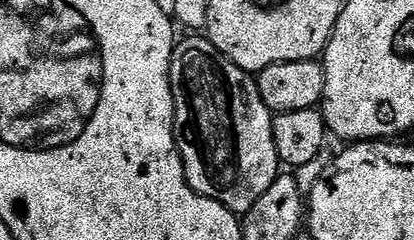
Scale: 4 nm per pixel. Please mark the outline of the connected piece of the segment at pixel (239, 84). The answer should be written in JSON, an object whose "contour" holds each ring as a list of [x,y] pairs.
{"contour":[[[193,35],[190,41],[176,42],[169,68],[173,92],[173,140],[181,153],[185,178],[190,187],[207,199],[223,203],[232,213],[244,215],[255,207],[259,195],[275,183],[279,162],[273,134],[274,114],[270,113],[259,95],[256,80],[244,69],[228,61],[204,36]]]}

